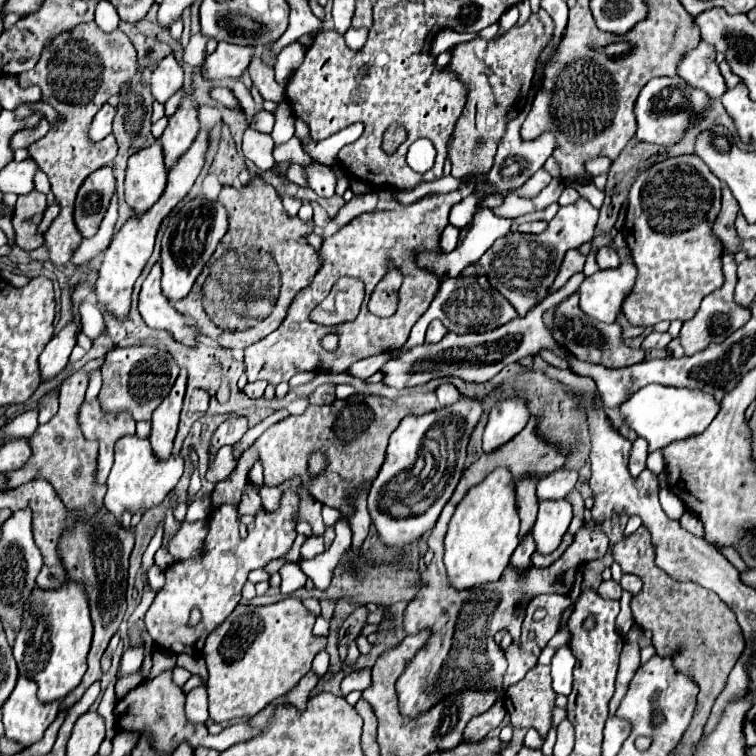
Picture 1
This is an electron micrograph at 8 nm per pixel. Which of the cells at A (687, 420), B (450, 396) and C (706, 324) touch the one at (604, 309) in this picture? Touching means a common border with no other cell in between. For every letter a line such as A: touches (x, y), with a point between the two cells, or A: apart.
A: apart
B: apart
C: apart

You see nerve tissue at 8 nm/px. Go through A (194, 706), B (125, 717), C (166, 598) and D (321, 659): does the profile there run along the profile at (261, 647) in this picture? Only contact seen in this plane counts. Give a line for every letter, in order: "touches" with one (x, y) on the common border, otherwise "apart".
A: touches (208, 701)
B: touches (239, 719)
C: touches (219, 625)
D: touches (315, 656)

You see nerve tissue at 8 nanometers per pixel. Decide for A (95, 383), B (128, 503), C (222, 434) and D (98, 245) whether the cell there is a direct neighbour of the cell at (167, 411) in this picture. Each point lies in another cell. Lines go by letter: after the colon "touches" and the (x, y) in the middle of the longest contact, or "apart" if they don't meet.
A: apart
B: touches (154, 453)
C: apart
D: apart

